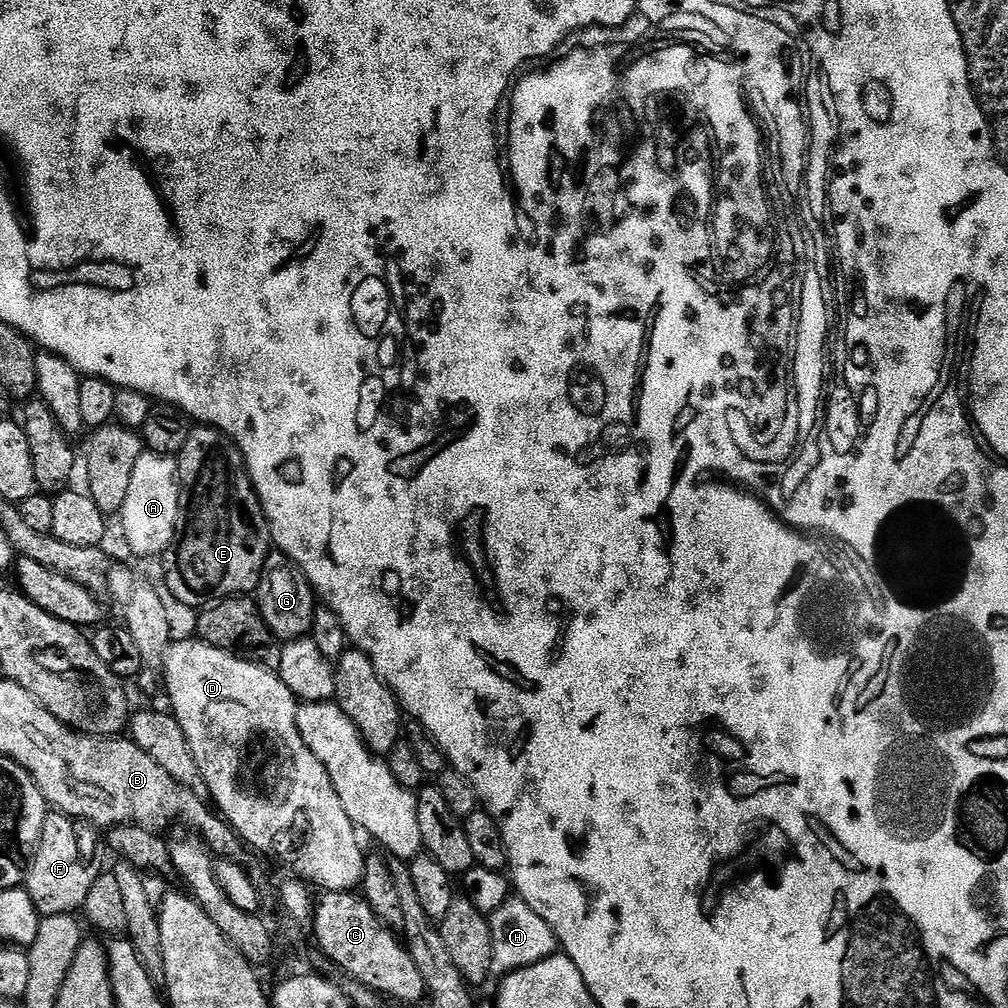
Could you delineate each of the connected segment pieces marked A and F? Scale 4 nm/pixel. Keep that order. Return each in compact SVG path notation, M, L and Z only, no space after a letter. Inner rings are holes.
M145 451L134 462L134 475L130 478L130 489L126 494L126 502L119 510L118 519L124 527L124 540L140 556L156 556L168 551L172 547L177 535L180 522L180 478L178 464L173 457L163 456L157 452Z
M55 810L49 811L44 819L40 843L32 854L26 877L28 893L41 917L79 913L86 902L86 894L90 894L90 886L94 886L98 872L84 857L79 827L81 825L73 817Z

